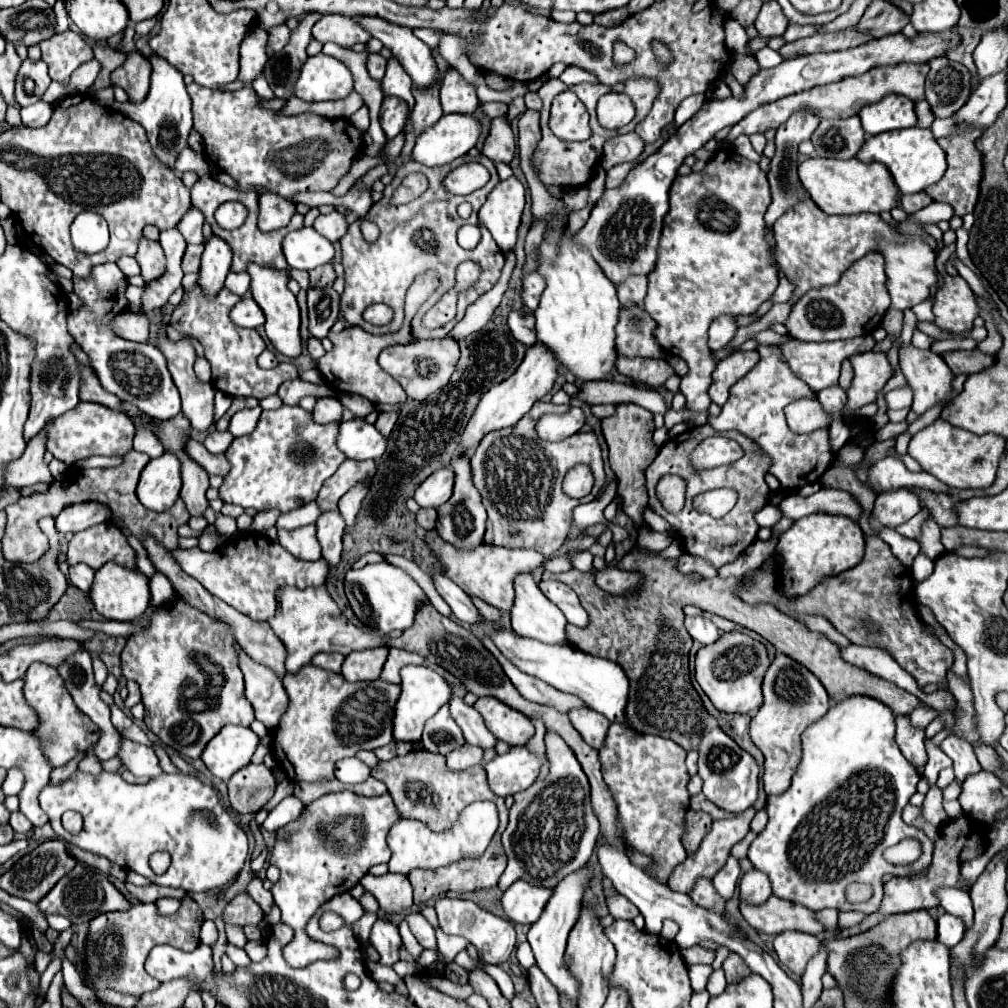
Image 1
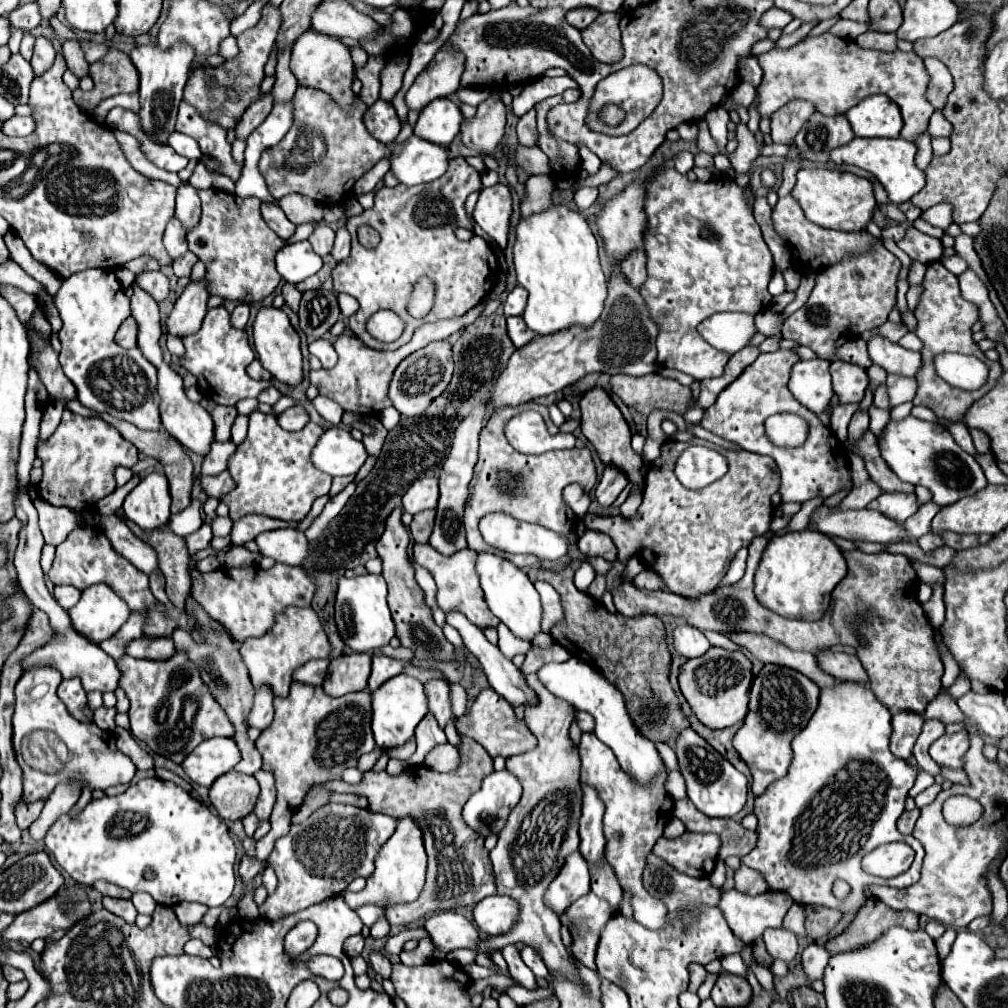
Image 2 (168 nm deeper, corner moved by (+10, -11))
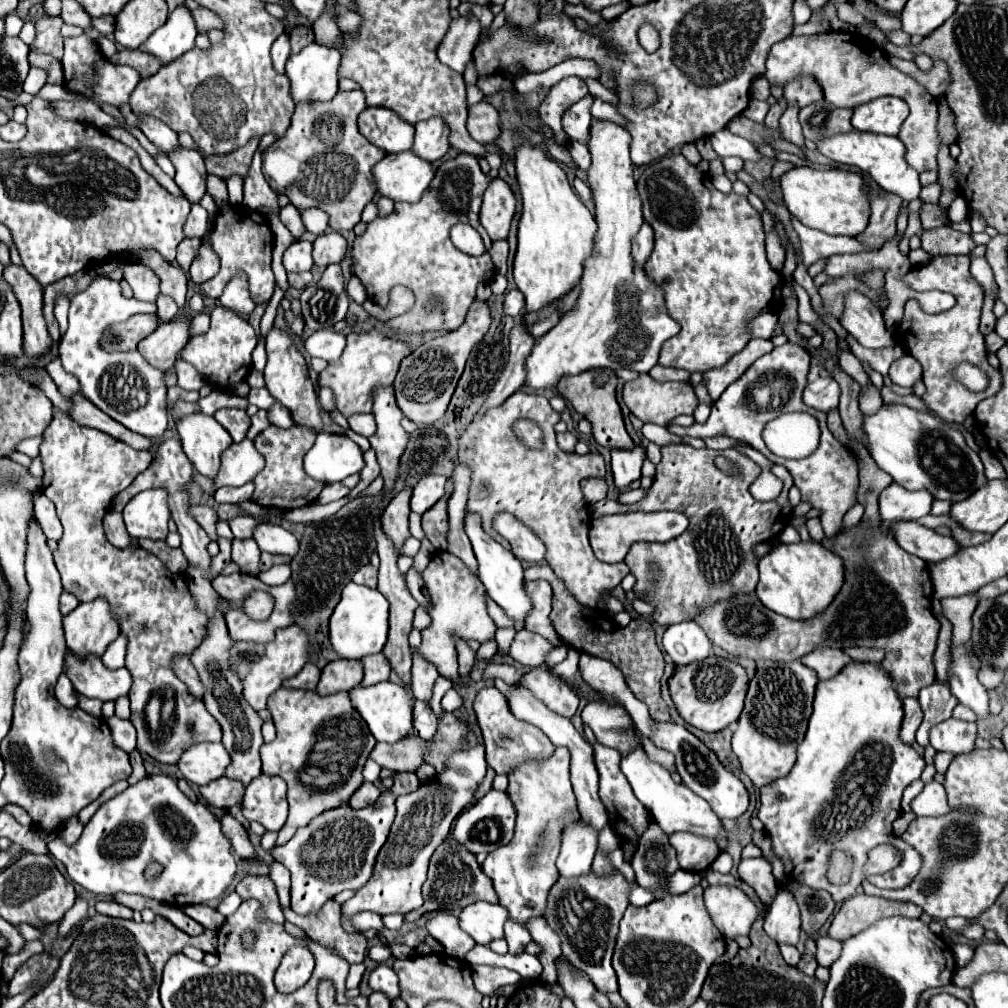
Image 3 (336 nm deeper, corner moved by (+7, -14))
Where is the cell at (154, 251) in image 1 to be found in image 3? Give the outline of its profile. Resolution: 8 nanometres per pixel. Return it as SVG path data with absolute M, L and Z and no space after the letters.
M159 294L159 298L157 298L157 316L161 318L161 322L173 320L177 316L177 312L179 312L179 308L177 308L175 300L167 294Z

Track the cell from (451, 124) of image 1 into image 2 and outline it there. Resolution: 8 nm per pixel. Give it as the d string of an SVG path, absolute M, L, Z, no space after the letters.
M412 135L390 155L390 171L404 185L430 183L448 169L446 149Z

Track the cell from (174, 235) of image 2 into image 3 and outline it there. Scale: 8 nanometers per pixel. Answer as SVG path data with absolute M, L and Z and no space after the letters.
M195 204L191 206L191 212L183 224L185 238L203 238L209 230L209 214L203 206Z

